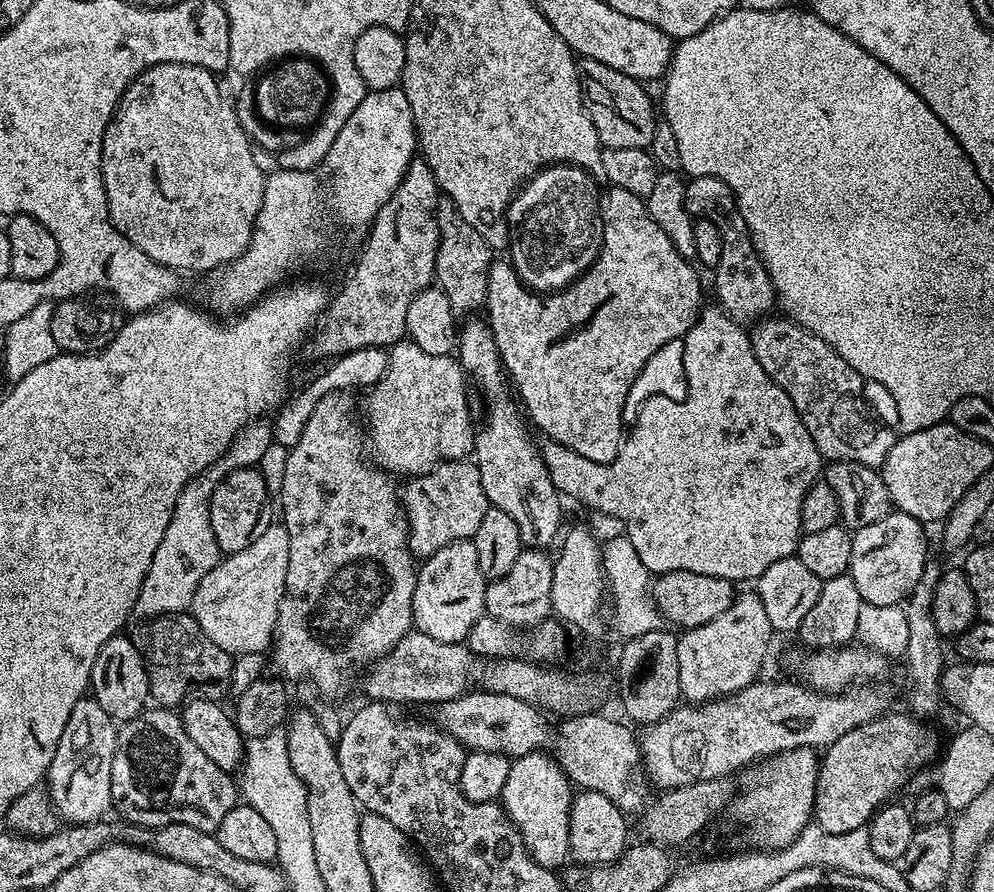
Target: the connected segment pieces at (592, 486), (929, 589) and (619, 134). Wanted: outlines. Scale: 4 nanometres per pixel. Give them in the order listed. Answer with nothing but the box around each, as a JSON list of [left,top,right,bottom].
[[539,306,822,582],[903,562,946,718],[576,59,658,149]]

